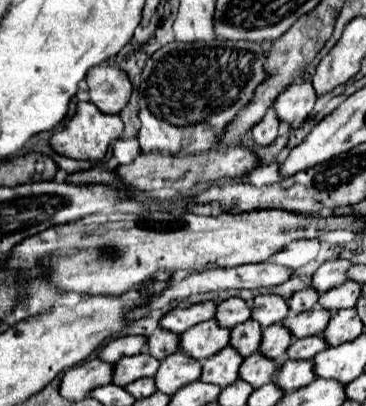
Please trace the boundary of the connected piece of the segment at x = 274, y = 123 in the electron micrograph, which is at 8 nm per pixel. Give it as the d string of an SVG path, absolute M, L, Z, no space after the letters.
M270 108L266 112L266 116L252 128L252 136L260 146L268 146L276 140L278 136L278 126L280 126L280 118L276 114L274 108Z

